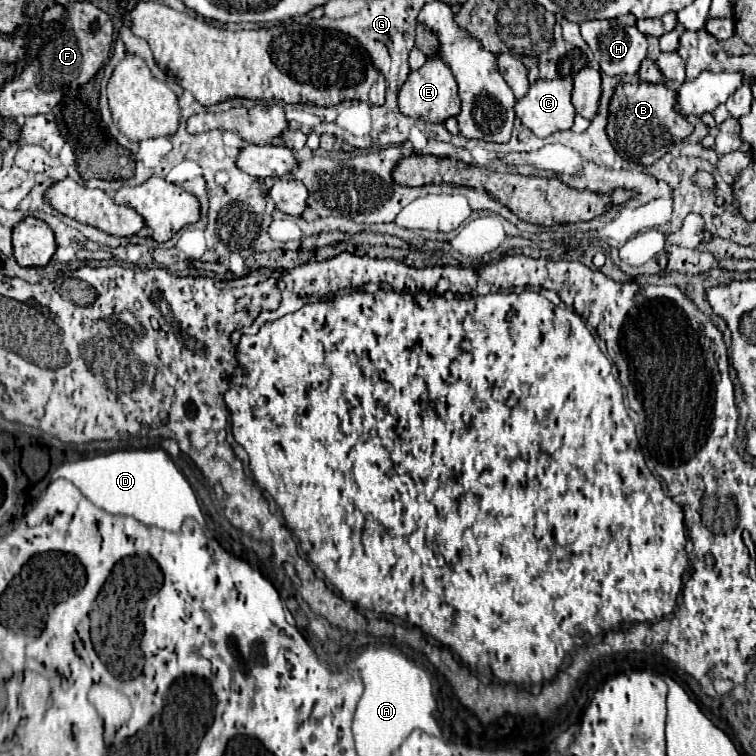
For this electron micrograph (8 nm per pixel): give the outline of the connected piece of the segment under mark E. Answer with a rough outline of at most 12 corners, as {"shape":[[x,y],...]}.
{"shape":[[428,58],[398,92],[402,114],[444,122],[460,112],[450,68]]}

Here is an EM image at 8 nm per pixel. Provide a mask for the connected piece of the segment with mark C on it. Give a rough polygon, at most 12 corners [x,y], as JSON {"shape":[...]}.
{"shape":[[572,78],[536,80],[514,106],[540,138],[570,130]]}

